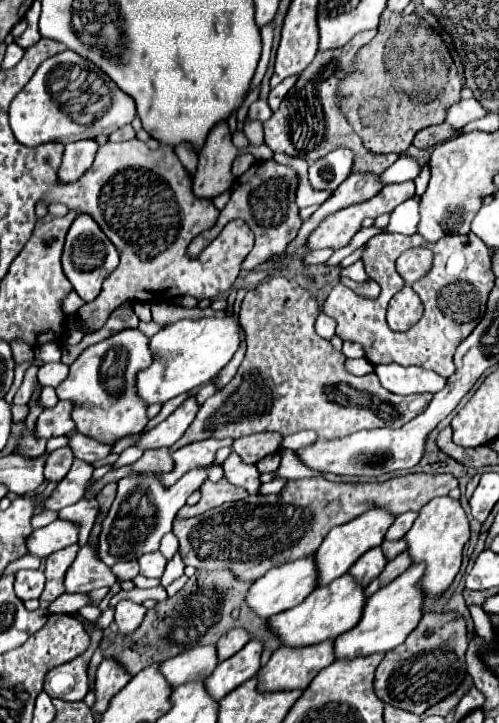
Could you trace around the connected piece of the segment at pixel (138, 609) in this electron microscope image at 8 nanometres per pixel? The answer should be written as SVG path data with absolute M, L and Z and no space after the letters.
M129 599L119 601L115 607L115 623L123 635L127 635L129 631L135 631L141 625L143 617L145 617L145 607Z

